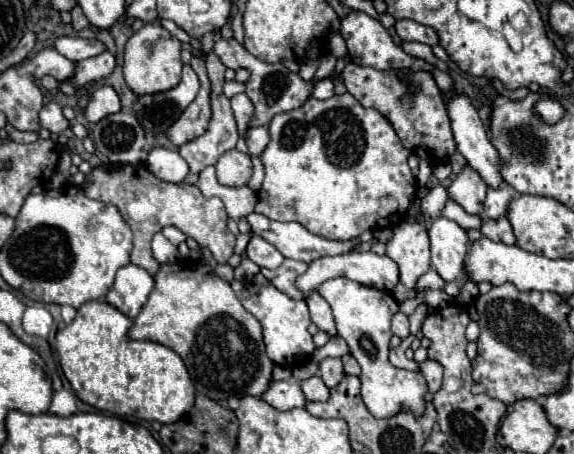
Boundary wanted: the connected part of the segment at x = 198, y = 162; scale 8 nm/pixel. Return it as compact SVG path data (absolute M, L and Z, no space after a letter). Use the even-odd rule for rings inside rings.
M210 51L206 55L206 69L208 69L208 77L212 81L212 123L210 127L206 129L206 133L202 137L196 137L194 141L188 141L186 145L180 145L178 151L180 155L186 159L186 163L190 165L190 171L192 173L200 173L202 169L206 169L208 165L214 165L218 161L218 157L230 149L234 149L236 141L238 141L238 131L236 131L236 121L234 121L234 115L232 115L232 109L230 109L230 99L224 97L222 93L222 85L224 85L224 71L226 71L226 65L220 61L220 57Z

